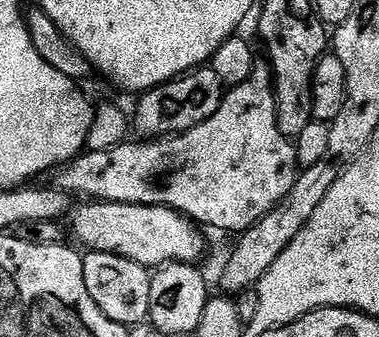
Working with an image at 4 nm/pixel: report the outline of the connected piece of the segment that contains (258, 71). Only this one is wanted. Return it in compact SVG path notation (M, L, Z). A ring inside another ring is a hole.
M264 61L257 62L242 85L225 90L224 100L216 112L194 129L167 139L136 142L140 143L125 141L105 151L85 150L77 159L56 168L54 186L73 197L85 195L83 198L88 201L169 207L205 228L239 233L253 227L258 220L266 217L266 213L270 213L273 205L282 202L290 193L298 174L295 146L289 136L278 129L272 69Z

